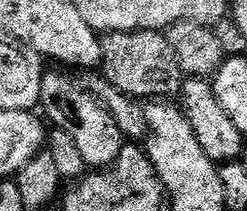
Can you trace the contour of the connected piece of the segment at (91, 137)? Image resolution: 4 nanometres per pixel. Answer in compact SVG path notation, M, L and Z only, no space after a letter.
M48 71L43 77L42 111L47 111L46 119L60 128L62 135L70 139L72 145L81 150L86 167L91 170L106 170L114 165L125 143L122 130L117 126L113 114L100 104L94 92L83 88L70 76L70 71Z

